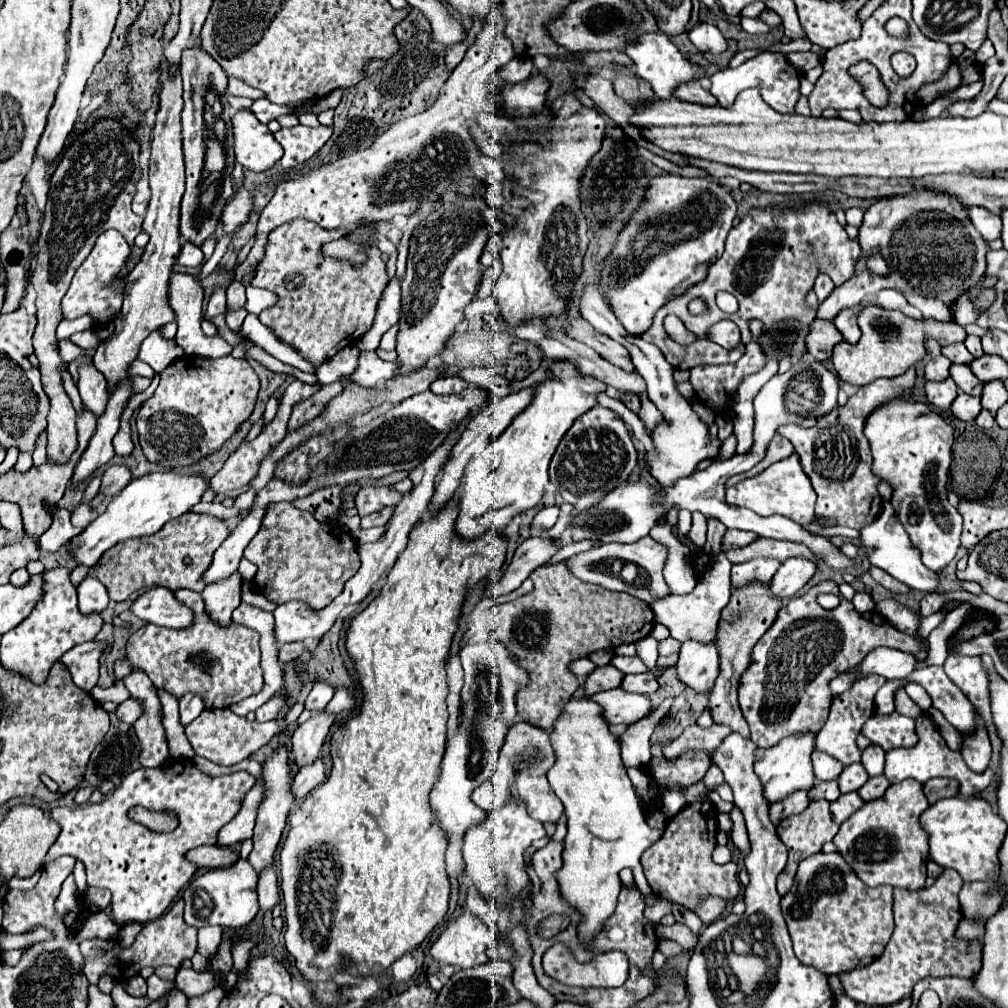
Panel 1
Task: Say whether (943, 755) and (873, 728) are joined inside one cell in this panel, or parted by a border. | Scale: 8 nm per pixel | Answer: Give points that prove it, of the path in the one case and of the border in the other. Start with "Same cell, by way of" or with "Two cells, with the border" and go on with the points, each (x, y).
Two cells, with the border (885, 752), (899, 748), (910, 748), (918, 742), (918, 736), (915, 732), (915, 719)

